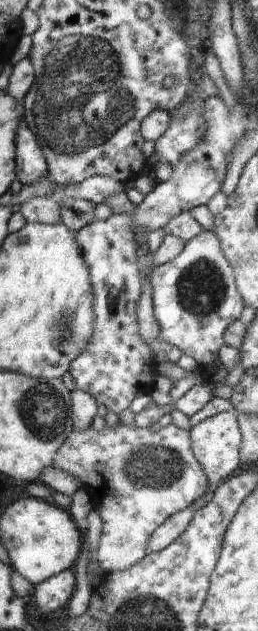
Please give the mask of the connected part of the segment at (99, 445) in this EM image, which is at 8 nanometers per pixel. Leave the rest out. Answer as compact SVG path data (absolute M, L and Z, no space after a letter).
M116 423L115 427L105 427L101 431L92 426L83 431L73 428L66 441L59 447L53 465L79 481L87 490L95 510L102 519L102 532L98 543L97 563L104 573L125 571L139 563L147 554L147 543L157 529L171 515L187 509L197 499L201 499L208 488L208 479L193 455L189 431L169 424L154 431L151 427L137 427L135 424Z

